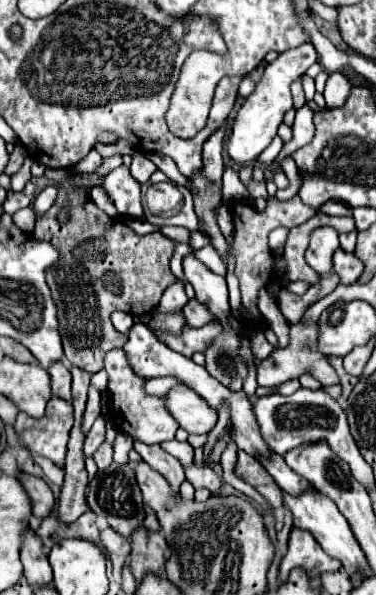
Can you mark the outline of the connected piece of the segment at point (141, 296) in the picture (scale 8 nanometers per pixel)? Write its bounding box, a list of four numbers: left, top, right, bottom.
[33,169,175,523]

